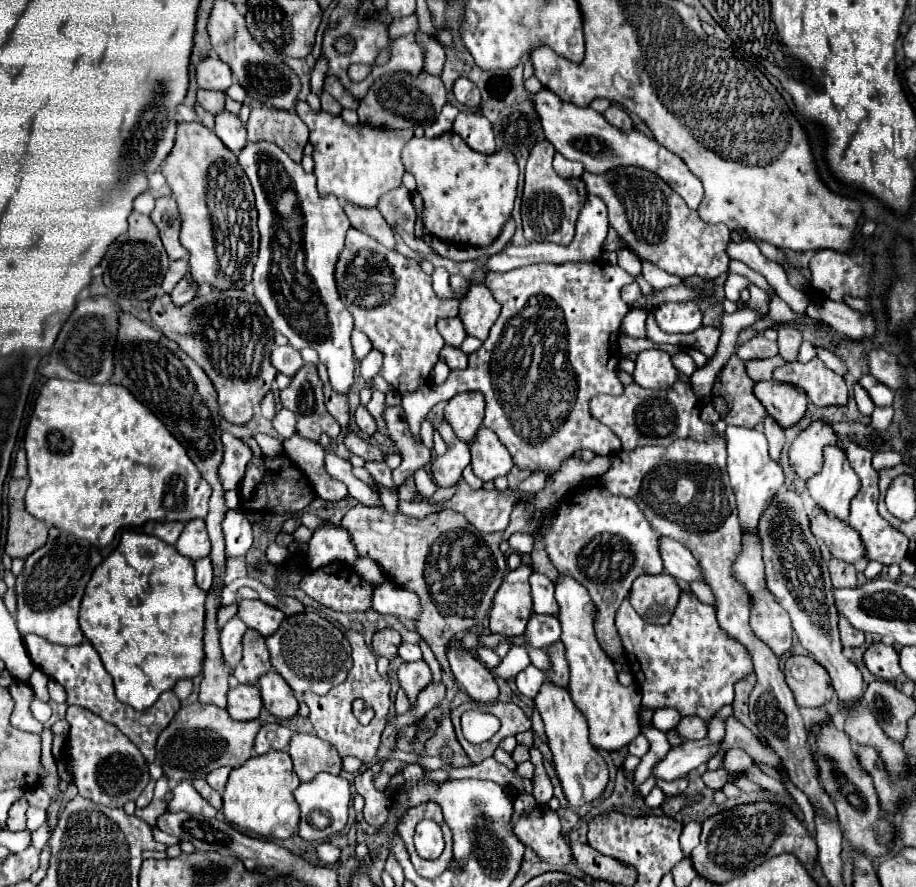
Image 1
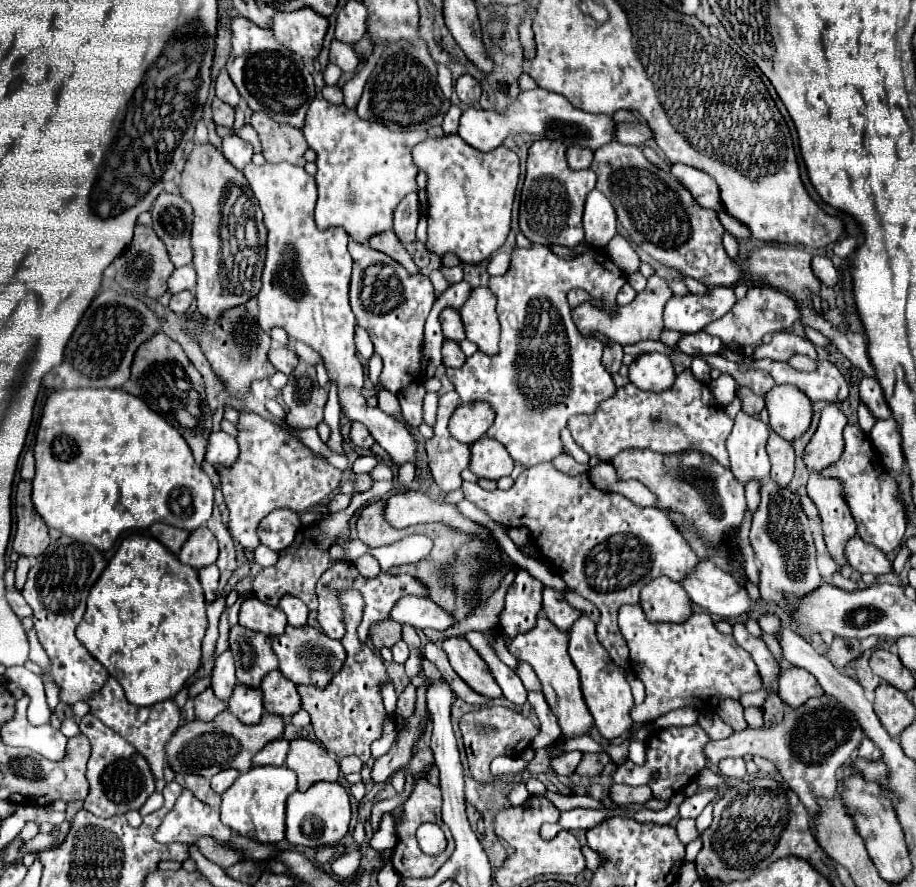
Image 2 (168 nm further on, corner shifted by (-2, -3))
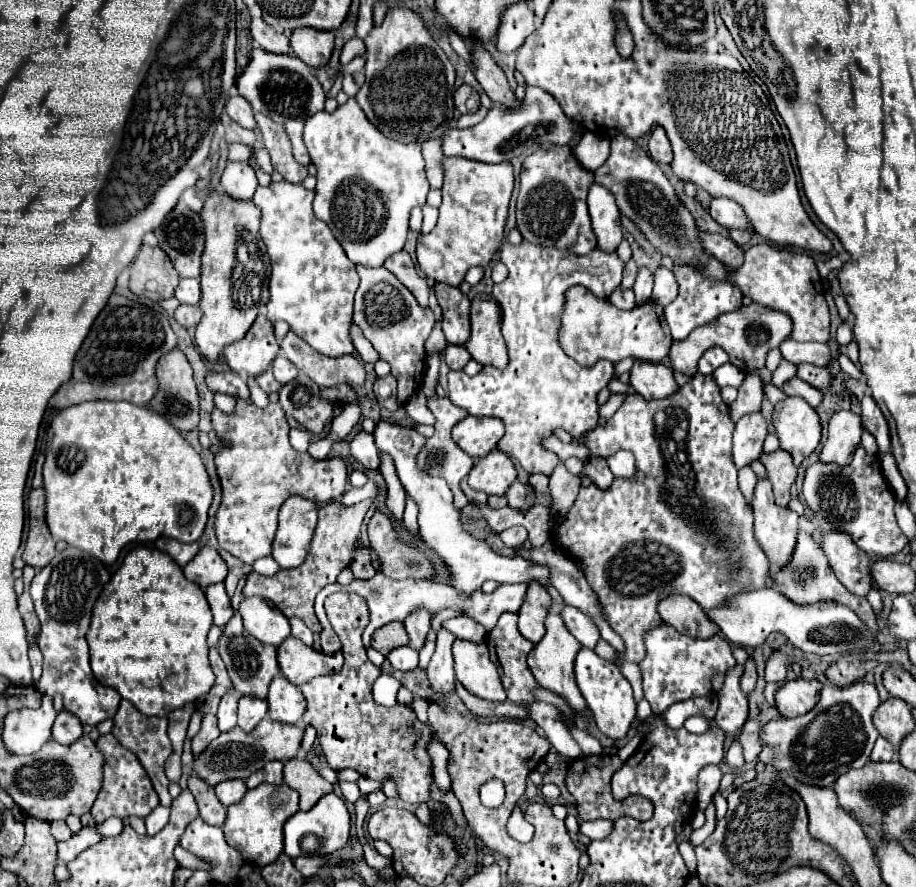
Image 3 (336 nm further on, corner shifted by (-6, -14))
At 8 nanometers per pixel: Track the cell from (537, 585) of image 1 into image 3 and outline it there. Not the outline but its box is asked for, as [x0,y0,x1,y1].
[559,606,599,648]

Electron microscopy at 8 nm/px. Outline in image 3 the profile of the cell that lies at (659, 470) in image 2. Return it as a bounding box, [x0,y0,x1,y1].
[607,452,637,480]

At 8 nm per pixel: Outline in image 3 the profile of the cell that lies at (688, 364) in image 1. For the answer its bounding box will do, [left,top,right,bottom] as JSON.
[713,362,745,388]

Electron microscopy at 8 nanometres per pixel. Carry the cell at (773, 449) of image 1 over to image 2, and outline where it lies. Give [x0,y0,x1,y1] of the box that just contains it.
[767,431,795,487]

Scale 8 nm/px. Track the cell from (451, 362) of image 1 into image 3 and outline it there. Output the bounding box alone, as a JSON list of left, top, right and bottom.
[445,344,471,370]

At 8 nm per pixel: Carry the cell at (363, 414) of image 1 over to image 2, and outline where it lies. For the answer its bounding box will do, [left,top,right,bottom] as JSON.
[349,423,373,449]

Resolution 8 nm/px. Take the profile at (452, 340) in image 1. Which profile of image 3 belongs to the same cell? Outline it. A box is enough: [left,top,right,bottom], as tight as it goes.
[435,284,469,344]

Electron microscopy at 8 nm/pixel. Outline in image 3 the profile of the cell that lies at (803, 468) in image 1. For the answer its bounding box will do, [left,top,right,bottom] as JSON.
[819,412,861,466]

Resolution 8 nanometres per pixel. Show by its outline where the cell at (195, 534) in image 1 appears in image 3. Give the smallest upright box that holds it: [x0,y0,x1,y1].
[183,546,227,588]

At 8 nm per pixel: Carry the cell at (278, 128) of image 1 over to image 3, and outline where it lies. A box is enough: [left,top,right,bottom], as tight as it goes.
[255,114,307,182]

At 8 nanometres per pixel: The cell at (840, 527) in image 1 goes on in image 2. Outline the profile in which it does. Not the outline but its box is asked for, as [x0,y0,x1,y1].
[845,537,893,575]

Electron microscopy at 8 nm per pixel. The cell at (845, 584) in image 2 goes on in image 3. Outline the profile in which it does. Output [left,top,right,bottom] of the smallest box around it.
[773,532,879,632]

